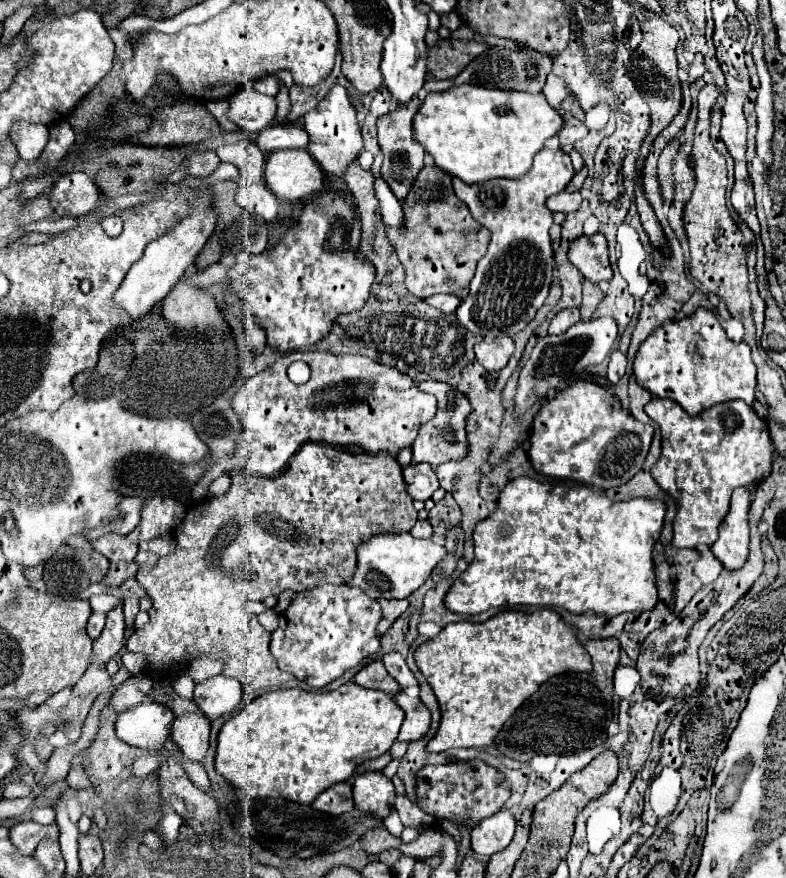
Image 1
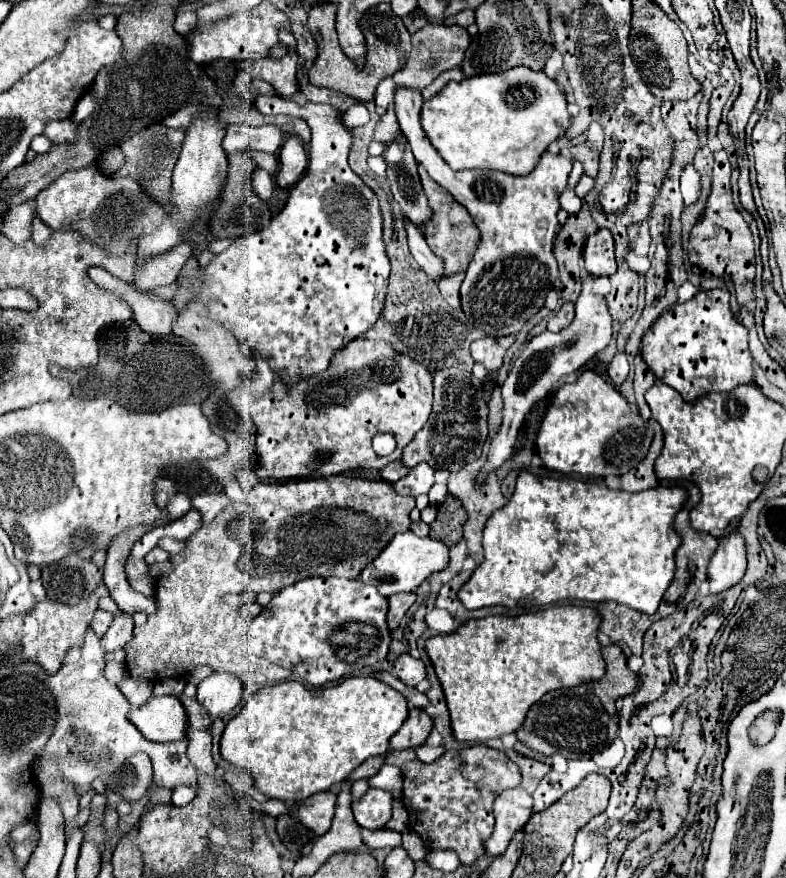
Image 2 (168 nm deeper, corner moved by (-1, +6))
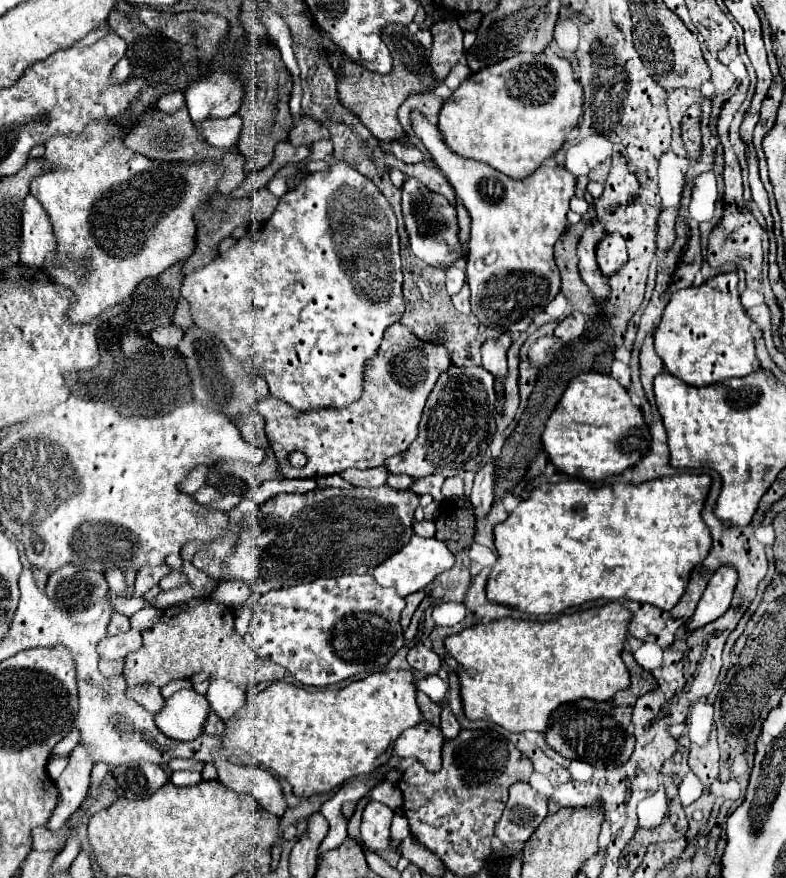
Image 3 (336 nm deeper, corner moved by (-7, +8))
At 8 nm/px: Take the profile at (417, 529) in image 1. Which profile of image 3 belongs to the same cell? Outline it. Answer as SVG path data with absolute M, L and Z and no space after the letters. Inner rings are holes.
M417 521L413 525L413 531L421 537L435 537L435 523L433 521Z

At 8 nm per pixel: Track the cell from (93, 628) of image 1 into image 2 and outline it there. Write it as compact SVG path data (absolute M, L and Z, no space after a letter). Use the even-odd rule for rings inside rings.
M99 609L99 611L95 613L93 621L91 621L91 627L93 627L95 635L97 635L97 637L103 637L103 635L105 635L105 631L109 629L111 621L113 621L113 615L111 615L111 613L107 613L107 611L101 611L101 609Z

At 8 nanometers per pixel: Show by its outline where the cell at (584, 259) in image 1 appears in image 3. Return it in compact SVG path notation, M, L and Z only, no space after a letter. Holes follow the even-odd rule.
M607 233L597 243L597 263L603 275L613 275L627 263L625 239L619 233Z

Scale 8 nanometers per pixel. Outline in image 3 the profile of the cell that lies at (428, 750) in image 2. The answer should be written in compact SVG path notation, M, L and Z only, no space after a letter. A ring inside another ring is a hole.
M443 709L441 713L441 733L445 739L455 739L459 735L461 727L457 723L457 719L453 717L453 713L449 709Z

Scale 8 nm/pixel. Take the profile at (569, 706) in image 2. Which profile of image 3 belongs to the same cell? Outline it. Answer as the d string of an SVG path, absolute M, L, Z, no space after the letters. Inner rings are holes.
M623 651L621 657L629 669L633 685L619 691L611 701L583 699L583 701L579 701L583 705L567 703L567 705L555 709L551 713L551 727L545 731L545 741L553 751L557 751L559 755L569 757L569 759L587 761L591 765L619 765L619 763L629 761L633 747L635 747L635 739L633 739L633 735L629 735L633 705L635 705L637 697L655 689L657 683L651 673L643 671L637 665L637 661L633 659L633 655L629 651Z

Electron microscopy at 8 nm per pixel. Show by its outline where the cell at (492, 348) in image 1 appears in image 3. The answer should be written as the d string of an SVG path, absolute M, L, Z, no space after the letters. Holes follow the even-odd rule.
M503 333L501 337L487 339L481 347L483 367L493 377L505 377L507 375L507 349L511 347L513 337L509 333Z

